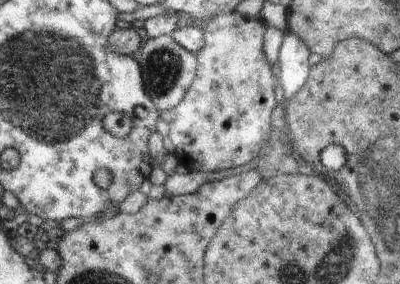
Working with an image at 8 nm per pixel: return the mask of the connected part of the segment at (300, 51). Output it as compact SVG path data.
M292 28L283 31L277 63L280 66L278 83L283 88L285 102L295 95L308 80L310 53L307 42L300 35L296 35Z

